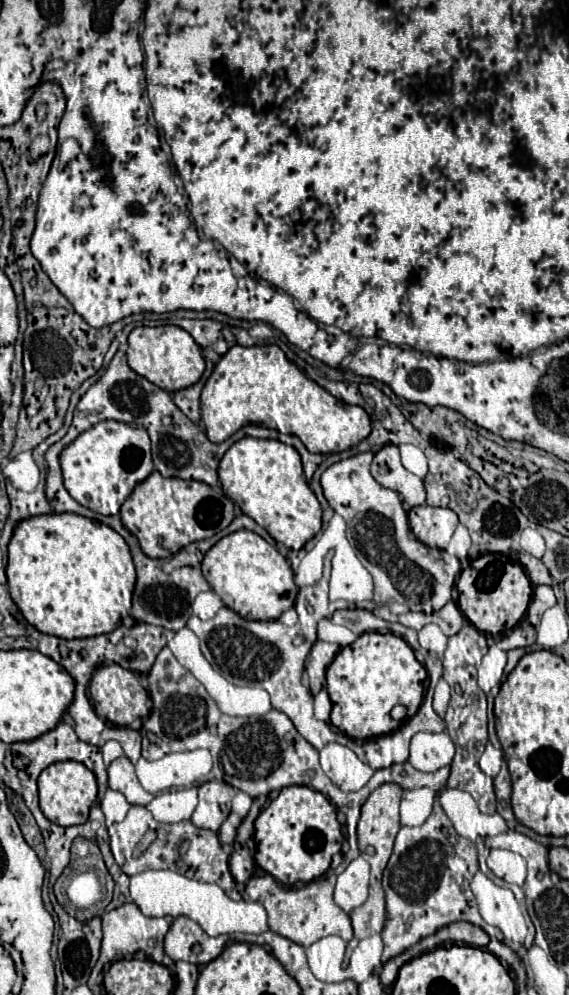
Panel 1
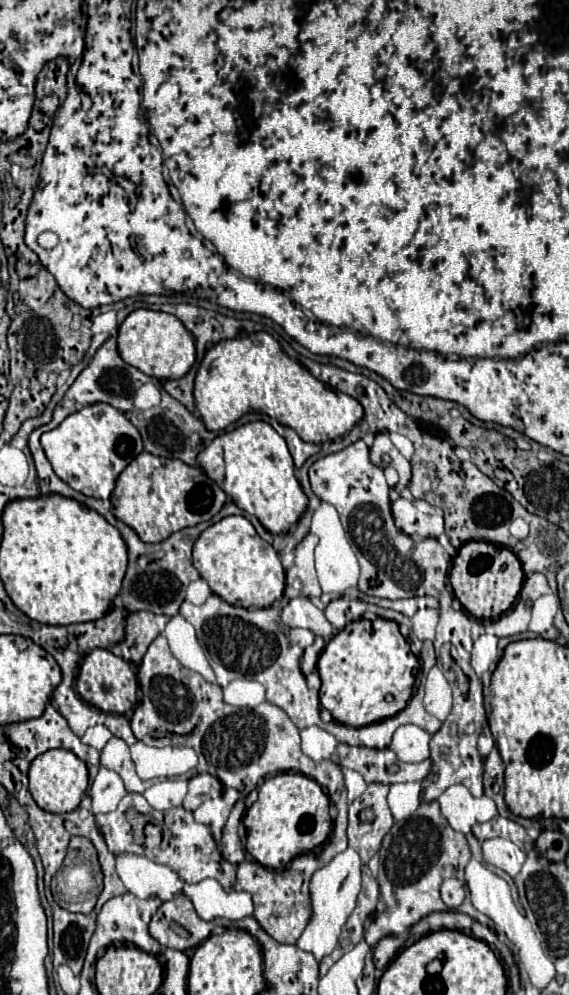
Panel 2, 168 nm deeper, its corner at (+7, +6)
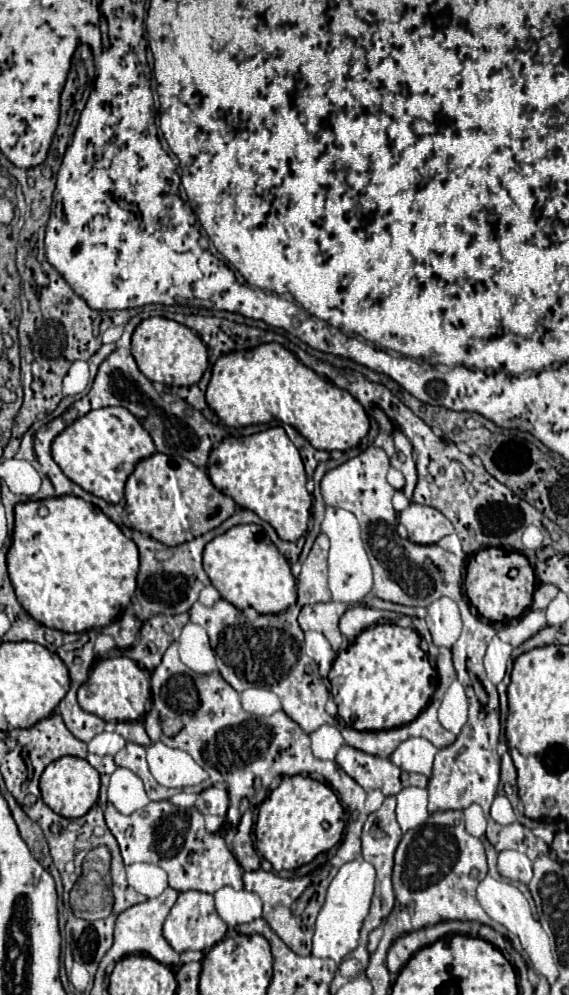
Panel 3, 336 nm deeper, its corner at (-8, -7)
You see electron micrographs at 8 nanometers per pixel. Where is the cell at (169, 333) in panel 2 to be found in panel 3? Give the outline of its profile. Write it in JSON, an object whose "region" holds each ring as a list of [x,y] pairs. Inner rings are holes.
{"region":[[[160,316],[146,318],[136,326],[132,334],[132,356],[144,376],[168,388],[198,384],[204,370],[208,368],[208,348],[200,336],[184,324]]]}

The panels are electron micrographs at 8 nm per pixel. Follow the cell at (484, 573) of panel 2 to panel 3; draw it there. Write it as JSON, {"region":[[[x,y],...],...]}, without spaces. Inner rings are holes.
{"region":[[[482,548],[468,562],[464,586],[470,598],[470,604],[476,606],[486,620],[506,622],[506,620],[518,618],[532,602],[536,576],[534,576],[532,564],[524,554],[514,550],[502,550],[502,548]]]}

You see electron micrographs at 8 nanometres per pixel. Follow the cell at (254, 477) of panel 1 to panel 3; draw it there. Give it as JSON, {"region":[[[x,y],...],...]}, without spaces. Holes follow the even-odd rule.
{"region":[[[282,426],[268,428],[264,432],[252,434],[252,436],[228,436],[224,438],[212,452],[210,452],[210,462],[208,462],[208,476],[220,492],[230,496],[238,506],[248,508],[256,512],[262,520],[272,524],[272,528],[278,532],[282,540],[298,540],[300,536],[306,534],[308,520],[310,520],[310,506],[312,506],[312,496],[306,490],[306,472],[304,464],[300,458],[298,448],[290,442]]]}

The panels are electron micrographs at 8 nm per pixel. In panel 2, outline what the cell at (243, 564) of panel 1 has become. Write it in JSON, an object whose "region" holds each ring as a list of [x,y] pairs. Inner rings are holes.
{"region":[[[233,515],[233,517],[225,517],[219,523],[207,527],[199,539],[193,545],[193,565],[199,571],[199,575],[209,583],[211,591],[215,595],[219,595],[221,599],[225,599],[227,603],[235,605],[235,607],[257,607],[257,609],[265,609],[271,607],[275,601],[279,601],[283,597],[283,589],[285,589],[285,571],[281,565],[281,559],[277,555],[277,551],[265,543],[257,531],[253,529],[253,525],[241,517],[241,515]]]}

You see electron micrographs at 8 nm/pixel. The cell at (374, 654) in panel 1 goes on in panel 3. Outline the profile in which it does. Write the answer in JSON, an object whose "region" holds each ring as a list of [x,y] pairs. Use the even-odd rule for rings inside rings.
{"region":[[[376,624],[366,628],[346,650],[340,650],[332,670],[328,674],[330,692],[338,706],[338,714],[344,722],[356,730],[386,730],[412,722],[430,702],[436,690],[436,670],[428,662],[426,652],[420,648],[420,636],[414,628],[402,628],[398,624]]]}

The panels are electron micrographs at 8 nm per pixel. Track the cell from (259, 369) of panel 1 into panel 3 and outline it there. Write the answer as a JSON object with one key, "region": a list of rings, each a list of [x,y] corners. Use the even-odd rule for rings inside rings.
{"region":[[[278,342],[220,356],[212,366],[206,402],[226,426],[242,428],[278,420],[294,426],[314,448],[328,452],[356,448],[370,428],[364,408],[350,392],[320,378]]]}

